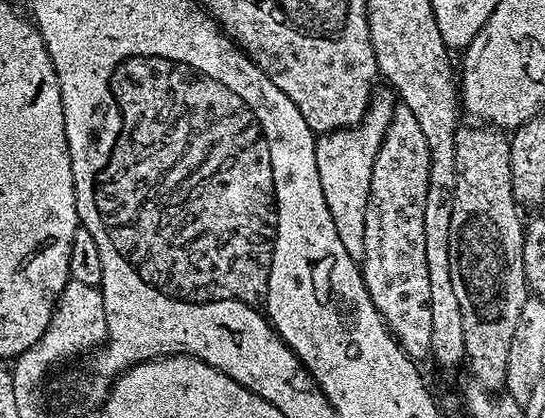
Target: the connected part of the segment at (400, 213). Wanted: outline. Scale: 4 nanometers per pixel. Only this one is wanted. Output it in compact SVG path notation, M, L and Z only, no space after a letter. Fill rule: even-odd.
M397 103L392 110L392 121L386 130L386 138L378 150L378 158L374 162L374 174L370 174L370 198L366 202L366 254L362 261L362 271L364 273L364 285L374 302L374 306L380 311L380 317L388 326L389 332L400 344L401 350L409 356L411 360L417 362L426 361L432 354L432 343L430 342L430 270L426 270L426 234L422 226L422 214L426 210L426 186L428 185L428 175L430 174L430 150L426 147L426 137L422 135L422 129L418 127L418 122L414 118L411 110L406 110L406 106Z

